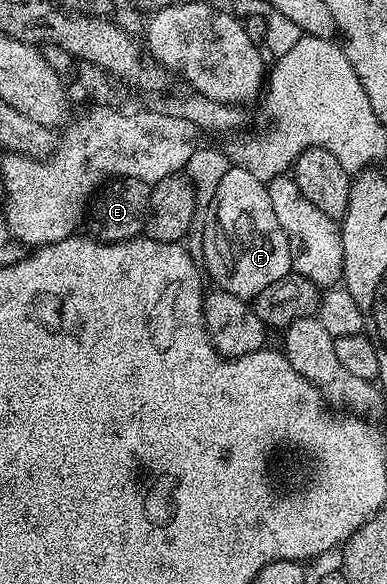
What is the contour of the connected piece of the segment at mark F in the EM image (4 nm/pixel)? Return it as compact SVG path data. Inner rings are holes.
M229 166L222 182L218 182L218 190L214 190L214 198L206 210L208 216L202 220L204 229L204 259L203 267L206 276L212 280L221 292L229 292L239 300L255 301L266 286L274 286L282 278L286 278L292 272L290 262L290 246L286 238L286 230L282 230L277 216L274 214L274 205L270 203L270 194L265 181L254 178L250 170Z

